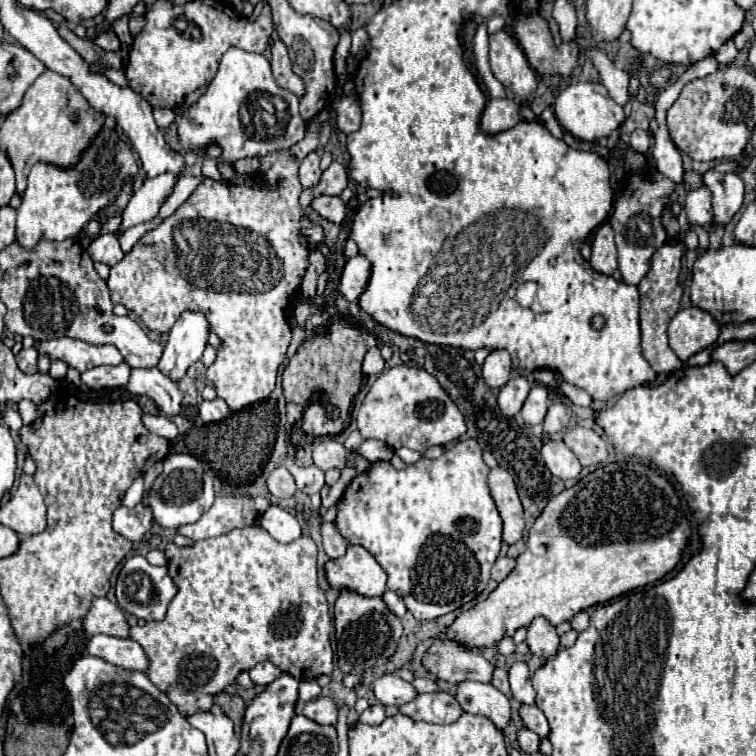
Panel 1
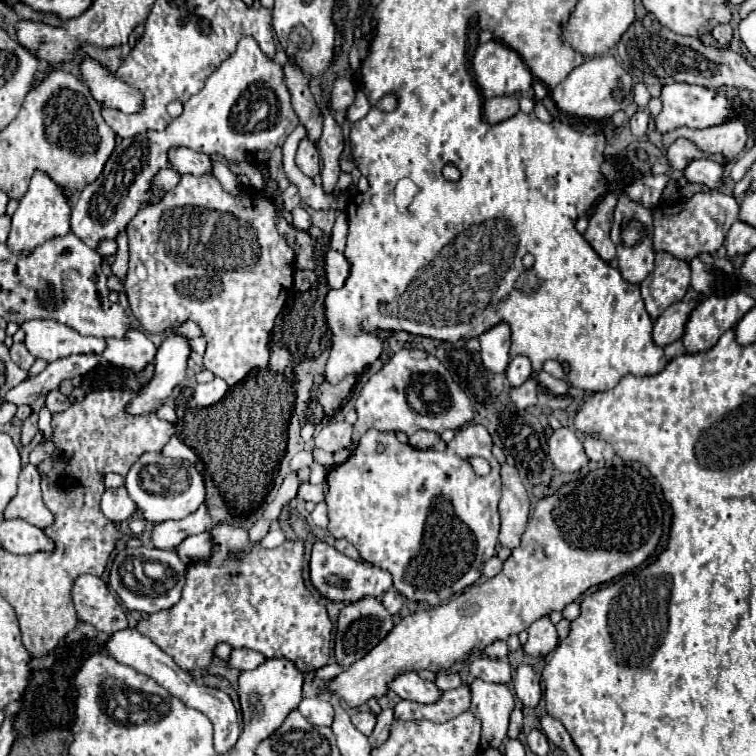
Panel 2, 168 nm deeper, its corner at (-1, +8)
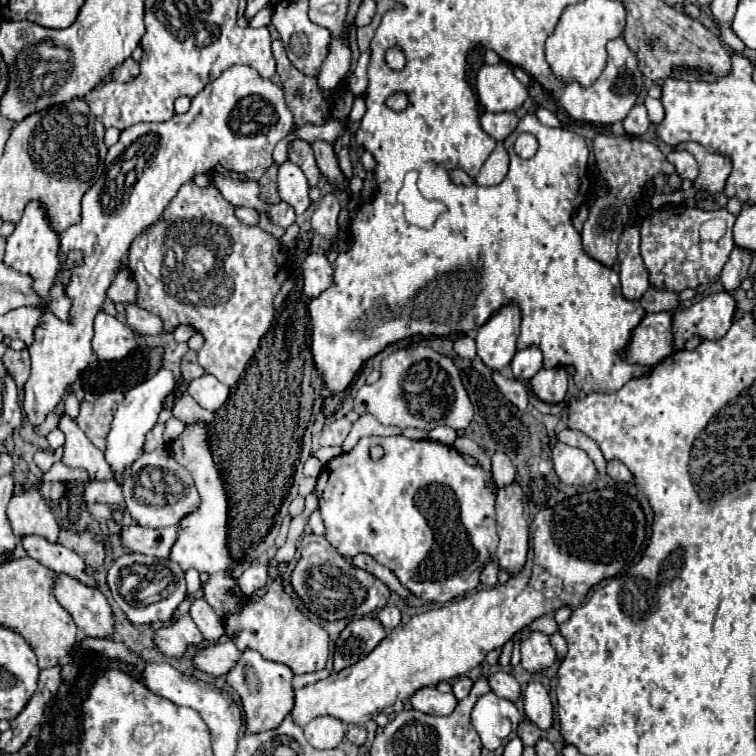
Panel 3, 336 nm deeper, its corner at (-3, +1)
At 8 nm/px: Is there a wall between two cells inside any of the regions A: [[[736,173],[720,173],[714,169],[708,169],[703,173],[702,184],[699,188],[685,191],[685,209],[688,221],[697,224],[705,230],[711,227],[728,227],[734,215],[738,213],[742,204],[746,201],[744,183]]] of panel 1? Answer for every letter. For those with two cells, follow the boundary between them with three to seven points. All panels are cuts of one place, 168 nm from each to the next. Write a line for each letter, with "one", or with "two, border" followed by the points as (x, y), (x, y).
A: two, border (702, 182), (710, 191), (712, 226)

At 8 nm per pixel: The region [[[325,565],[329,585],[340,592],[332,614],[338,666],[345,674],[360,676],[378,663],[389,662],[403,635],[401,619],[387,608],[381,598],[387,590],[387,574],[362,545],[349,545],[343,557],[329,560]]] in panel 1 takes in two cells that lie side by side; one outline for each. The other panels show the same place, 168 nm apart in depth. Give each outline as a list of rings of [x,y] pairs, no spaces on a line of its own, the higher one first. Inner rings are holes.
[[[349,545],[343,557],[325,565],[325,576],[332,588],[348,588],[368,597],[381,597],[387,590],[386,571],[362,545]]]
[[[340,588],[333,609],[338,666],[343,673],[362,675],[378,663],[388,661],[399,646],[403,635],[401,619],[387,608],[381,597],[363,596],[348,588]]]

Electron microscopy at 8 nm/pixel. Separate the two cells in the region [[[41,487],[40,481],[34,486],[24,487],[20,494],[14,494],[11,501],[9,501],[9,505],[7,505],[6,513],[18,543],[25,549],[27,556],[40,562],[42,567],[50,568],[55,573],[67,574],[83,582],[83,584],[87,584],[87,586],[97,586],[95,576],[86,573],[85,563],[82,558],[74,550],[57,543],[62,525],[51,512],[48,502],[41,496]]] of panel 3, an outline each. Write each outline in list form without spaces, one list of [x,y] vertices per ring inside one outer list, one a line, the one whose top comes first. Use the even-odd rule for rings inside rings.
[[[42,484],[27,486],[20,494],[14,494],[7,505],[7,516],[17,539],[23,536],[42,536],[48,542],[57,542],[61,523],[57,521],[50,505],[43,499]]]
[[[27,535],[18,539],[27,556],[40,562],[42,567],[50,568],[55,573],[67,574],[87,586],[97,586],[94,575],[85,570],[85,563],[74,550],[66,548],[57,542],[48,542],[42,536]]]

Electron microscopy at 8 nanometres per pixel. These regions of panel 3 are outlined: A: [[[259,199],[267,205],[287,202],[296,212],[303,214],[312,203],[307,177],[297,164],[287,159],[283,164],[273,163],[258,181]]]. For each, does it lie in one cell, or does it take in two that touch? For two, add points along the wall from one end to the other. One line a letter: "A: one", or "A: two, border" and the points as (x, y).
A: two, border (280, 165), (277, 171), (276, 187), (281, 200)

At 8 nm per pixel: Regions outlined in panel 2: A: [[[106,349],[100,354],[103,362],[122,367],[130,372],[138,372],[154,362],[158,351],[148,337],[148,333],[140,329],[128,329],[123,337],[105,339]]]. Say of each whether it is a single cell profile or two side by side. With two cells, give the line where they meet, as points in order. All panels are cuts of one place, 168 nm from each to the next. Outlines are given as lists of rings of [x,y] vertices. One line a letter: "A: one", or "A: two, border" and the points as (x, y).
A: one

